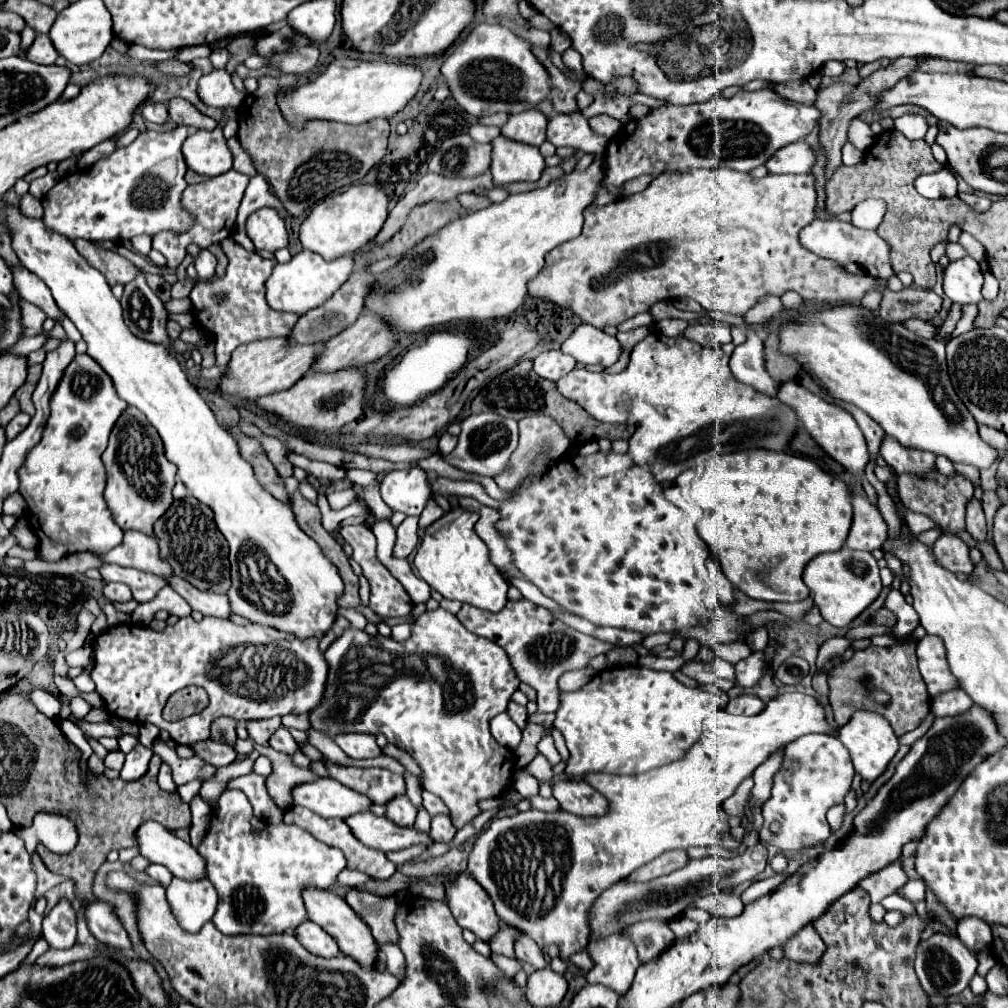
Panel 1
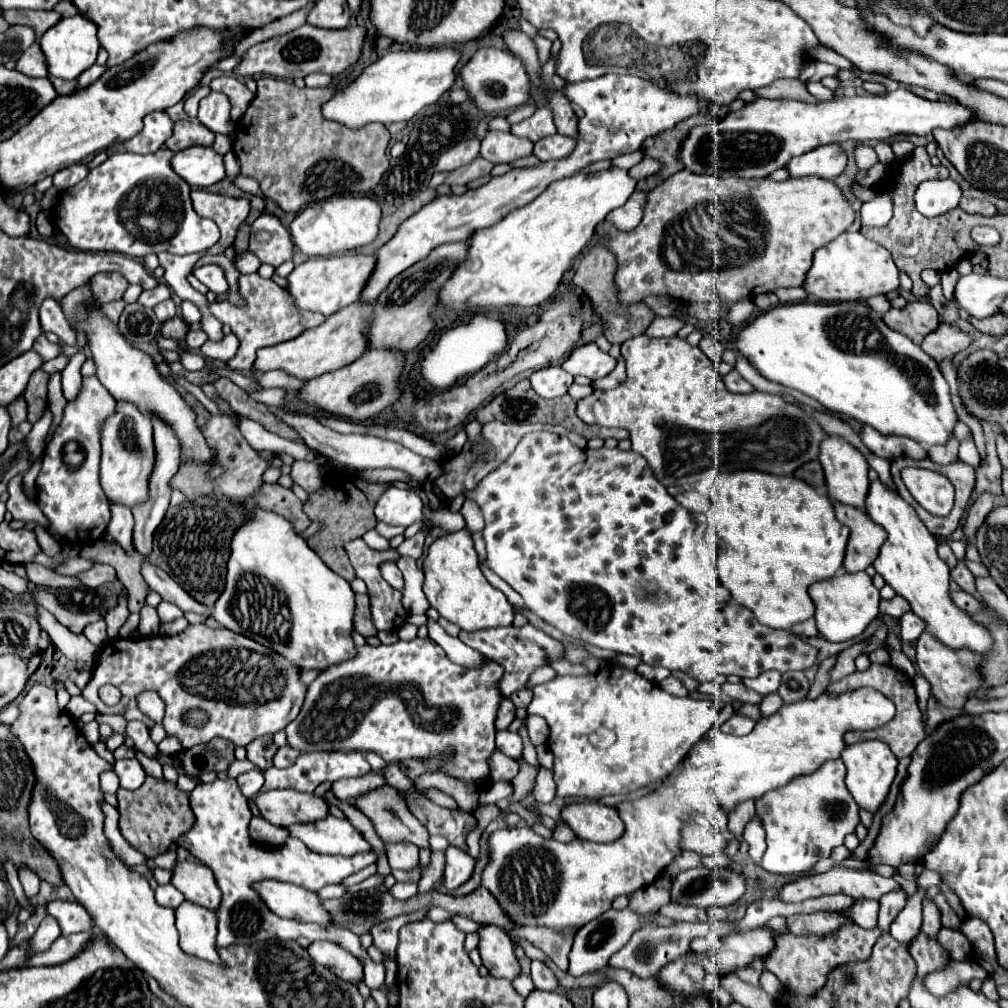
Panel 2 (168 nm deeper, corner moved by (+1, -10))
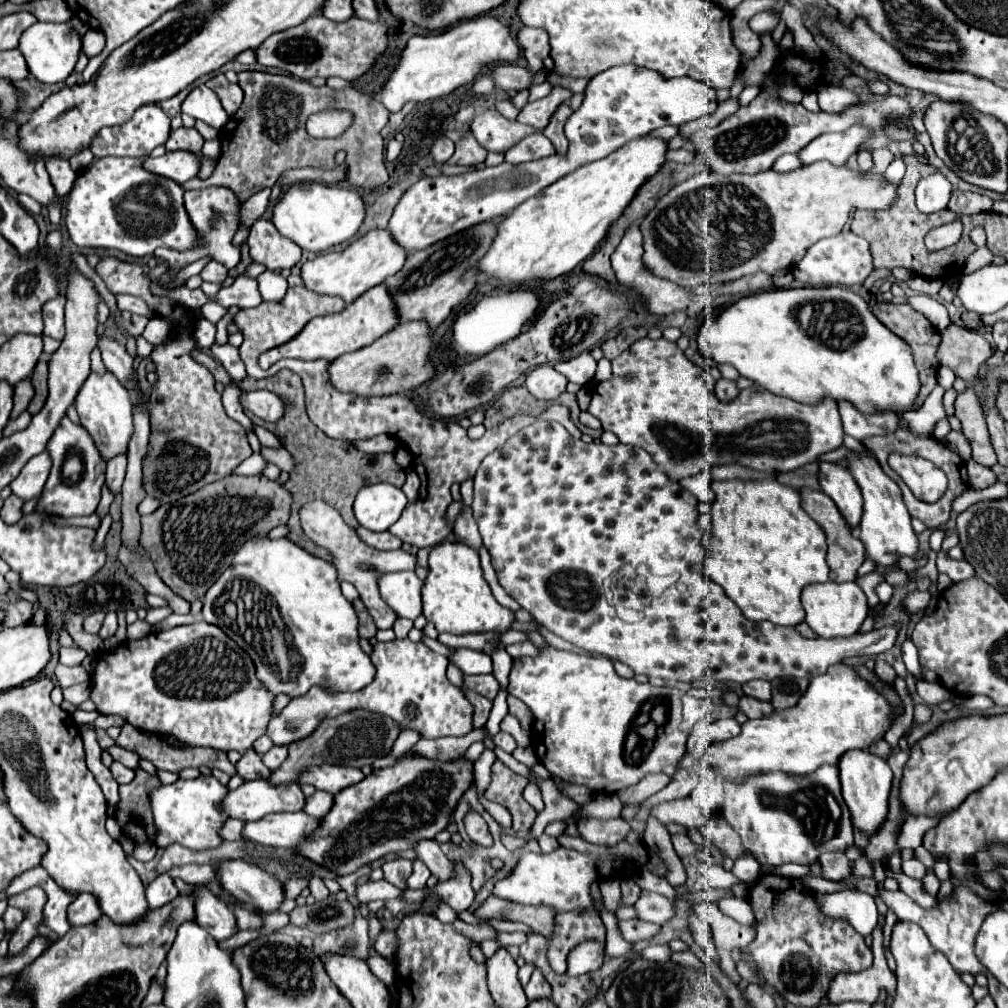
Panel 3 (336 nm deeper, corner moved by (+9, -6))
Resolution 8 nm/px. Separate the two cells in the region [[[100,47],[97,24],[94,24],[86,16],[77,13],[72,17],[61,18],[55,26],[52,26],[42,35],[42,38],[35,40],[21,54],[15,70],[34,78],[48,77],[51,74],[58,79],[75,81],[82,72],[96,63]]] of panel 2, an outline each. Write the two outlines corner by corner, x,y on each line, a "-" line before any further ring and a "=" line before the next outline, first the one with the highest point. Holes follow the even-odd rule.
75,14
72,17
64,17
46,31
42,38
39,38
40,48
46,55
46,65
49,75
56,78
63,78
67,81
75,81
87,68
96,63
99,41
99,28
92,20
82,14
=
35,40
35,42
21,54
15,68
18,72
22,72
22,74
34,78
49,76
46,65
46,55
42,52
38,40

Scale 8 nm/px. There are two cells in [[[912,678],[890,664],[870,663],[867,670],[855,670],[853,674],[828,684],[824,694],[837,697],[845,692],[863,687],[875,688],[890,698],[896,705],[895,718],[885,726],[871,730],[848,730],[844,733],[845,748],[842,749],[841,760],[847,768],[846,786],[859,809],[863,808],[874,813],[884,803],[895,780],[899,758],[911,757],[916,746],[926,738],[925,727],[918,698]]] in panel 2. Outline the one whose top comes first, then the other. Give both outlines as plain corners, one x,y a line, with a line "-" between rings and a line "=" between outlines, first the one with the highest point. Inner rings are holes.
870,663
870,667
864,672
855,670
853,674
842,678
842,680
829,683
826,691
824,691
824,694
827,694
828,697
837,697
857,688
870,687
882,692
884,696
890,698
896,705
895,718
892,718
888,724
871,730
848,730
843,736
845,744
854,744
868,739
881,740
890,746
896,759
911,757
916,746
926,738
922,714
920,708
918,708
918,698
912,680
908,674
890,664
=
868,739
846,745
842,749
841,760
847,768
846,786
859,809
863,808
874,813
884,803
890,790
890,785
895,780
896,768
899,760
886,742

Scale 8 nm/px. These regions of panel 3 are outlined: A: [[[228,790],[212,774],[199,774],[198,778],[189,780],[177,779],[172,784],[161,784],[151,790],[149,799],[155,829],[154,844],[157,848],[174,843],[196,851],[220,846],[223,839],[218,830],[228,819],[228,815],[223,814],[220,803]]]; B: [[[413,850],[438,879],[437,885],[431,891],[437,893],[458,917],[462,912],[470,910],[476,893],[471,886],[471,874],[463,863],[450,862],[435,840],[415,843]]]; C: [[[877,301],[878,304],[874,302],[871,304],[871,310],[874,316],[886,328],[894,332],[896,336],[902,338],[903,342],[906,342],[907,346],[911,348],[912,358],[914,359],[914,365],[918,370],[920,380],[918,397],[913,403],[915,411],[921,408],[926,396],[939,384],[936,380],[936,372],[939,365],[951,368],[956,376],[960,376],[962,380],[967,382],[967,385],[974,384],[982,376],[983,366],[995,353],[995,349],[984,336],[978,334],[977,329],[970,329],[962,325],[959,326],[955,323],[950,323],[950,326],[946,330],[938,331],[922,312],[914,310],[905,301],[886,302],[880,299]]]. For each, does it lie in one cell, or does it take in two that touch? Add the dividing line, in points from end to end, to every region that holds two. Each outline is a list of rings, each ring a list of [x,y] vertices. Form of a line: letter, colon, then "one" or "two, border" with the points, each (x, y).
A: one
B: two, border (455, 864), (454, 876), (449, 880), (438, 881)
C: two, border (940, 331), (940, 341), (936, 350), (939, 364)

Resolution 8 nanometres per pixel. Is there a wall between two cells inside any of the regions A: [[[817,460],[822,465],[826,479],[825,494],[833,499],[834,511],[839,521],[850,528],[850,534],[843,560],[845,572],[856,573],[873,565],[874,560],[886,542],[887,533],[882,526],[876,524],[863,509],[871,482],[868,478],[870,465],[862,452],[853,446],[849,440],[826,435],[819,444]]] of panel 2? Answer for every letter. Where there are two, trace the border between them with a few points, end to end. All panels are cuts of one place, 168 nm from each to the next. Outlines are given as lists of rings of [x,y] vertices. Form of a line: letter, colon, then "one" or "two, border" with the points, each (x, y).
A: two, border (833, 501), (837, 500), (862, 508)

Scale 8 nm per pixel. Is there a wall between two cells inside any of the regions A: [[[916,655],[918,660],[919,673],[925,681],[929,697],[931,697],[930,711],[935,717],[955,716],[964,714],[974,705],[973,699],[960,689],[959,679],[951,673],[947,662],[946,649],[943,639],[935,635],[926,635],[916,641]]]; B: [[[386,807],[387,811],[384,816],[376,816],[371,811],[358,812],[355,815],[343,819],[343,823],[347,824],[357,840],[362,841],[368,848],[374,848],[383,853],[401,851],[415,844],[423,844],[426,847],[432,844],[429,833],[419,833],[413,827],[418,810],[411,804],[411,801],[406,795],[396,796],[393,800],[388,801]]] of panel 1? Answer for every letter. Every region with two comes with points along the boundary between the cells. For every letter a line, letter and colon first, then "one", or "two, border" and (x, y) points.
A: two, border (959, 689), (956, 688), (940, 693), (931, 699)
B: two, border (383, 816), (399, 826), (412, 826)

